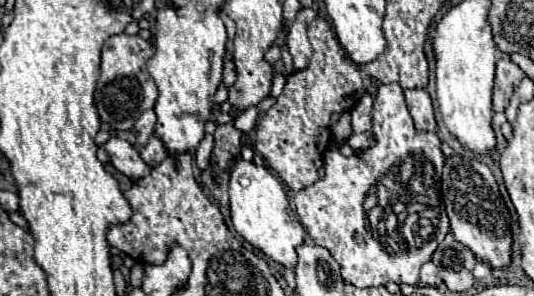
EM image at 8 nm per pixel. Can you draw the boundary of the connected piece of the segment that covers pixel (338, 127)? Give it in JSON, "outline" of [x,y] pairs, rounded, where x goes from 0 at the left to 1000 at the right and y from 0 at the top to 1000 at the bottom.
{"outline":[[[646,378],[635,412],[624,426],[624,459],[631,473],[631,493],[642,493],[646,473],[654,473],[661,459],[661,432],[657,432],[657,385]]]}

